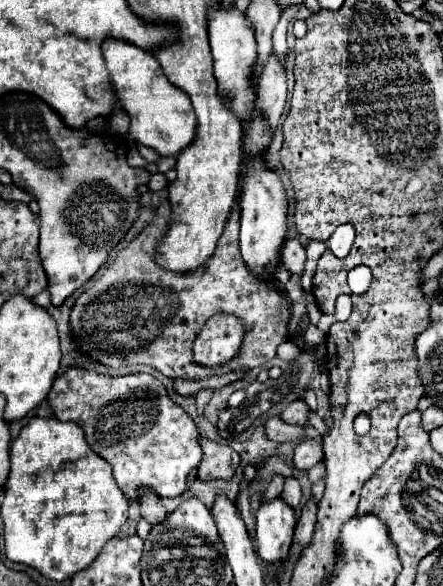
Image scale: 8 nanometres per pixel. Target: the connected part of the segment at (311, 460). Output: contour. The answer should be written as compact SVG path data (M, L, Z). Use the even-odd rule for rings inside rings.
M306 438L296 446L292 464L296 470L310 470L320 460L322 460L322 446L318 442Z

